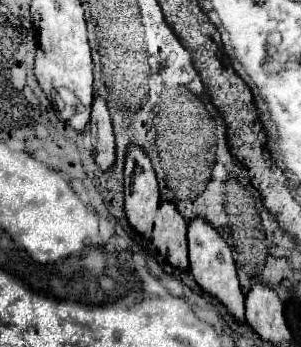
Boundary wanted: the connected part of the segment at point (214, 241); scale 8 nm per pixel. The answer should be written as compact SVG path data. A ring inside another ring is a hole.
M196 216L188 222L188 248L190 248L190 272L194 280L206 292L216 296L228 308L228 312L242 322L244 320L244 294L240 290L238 276L236 276L236 264L234 264L232 250L226 244L226 240L218 234L214 226L210 226L210 222Z

